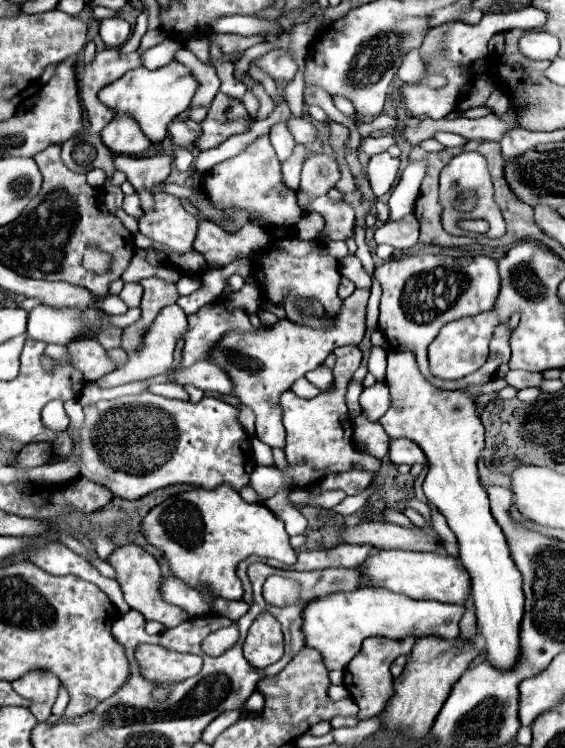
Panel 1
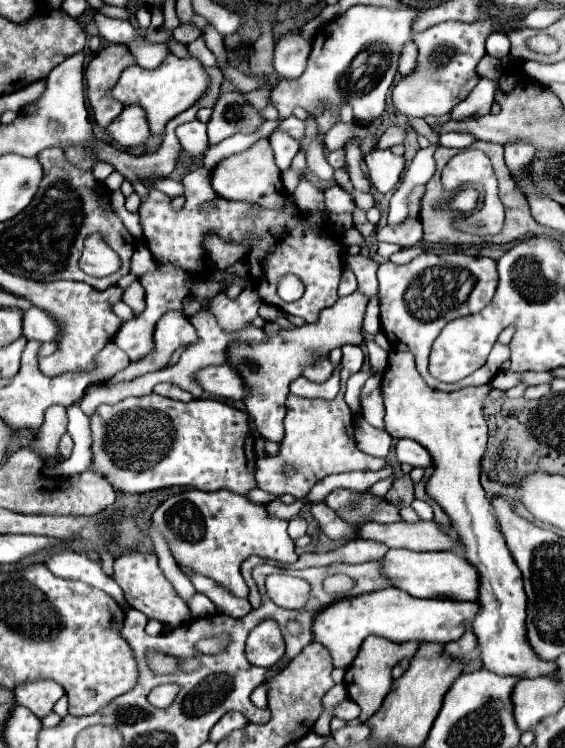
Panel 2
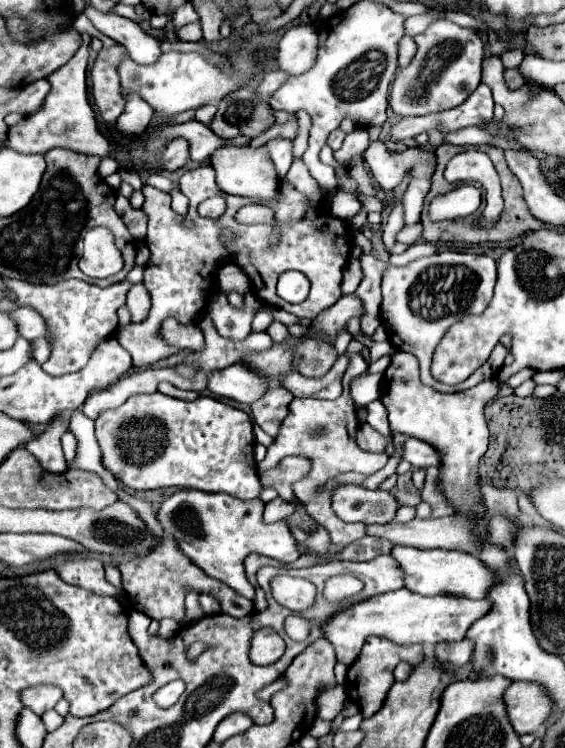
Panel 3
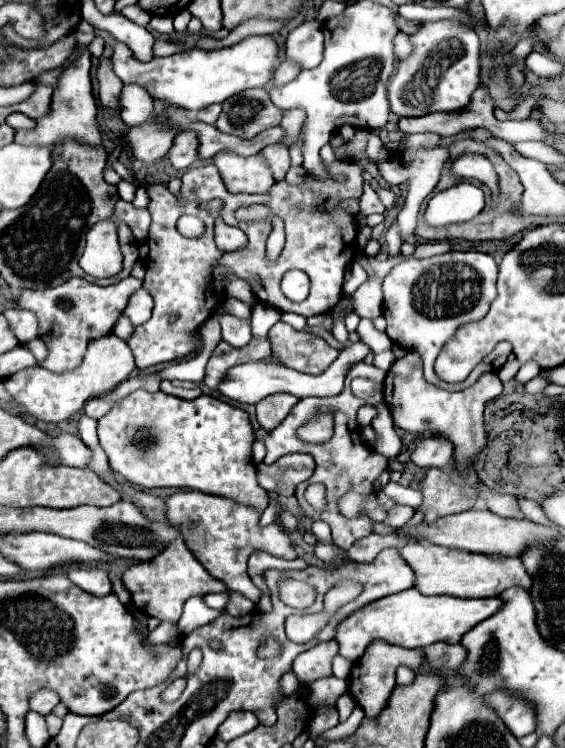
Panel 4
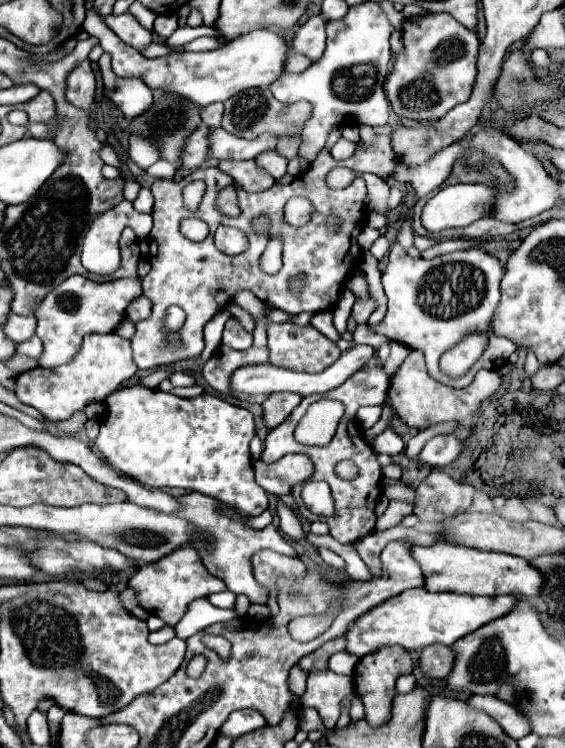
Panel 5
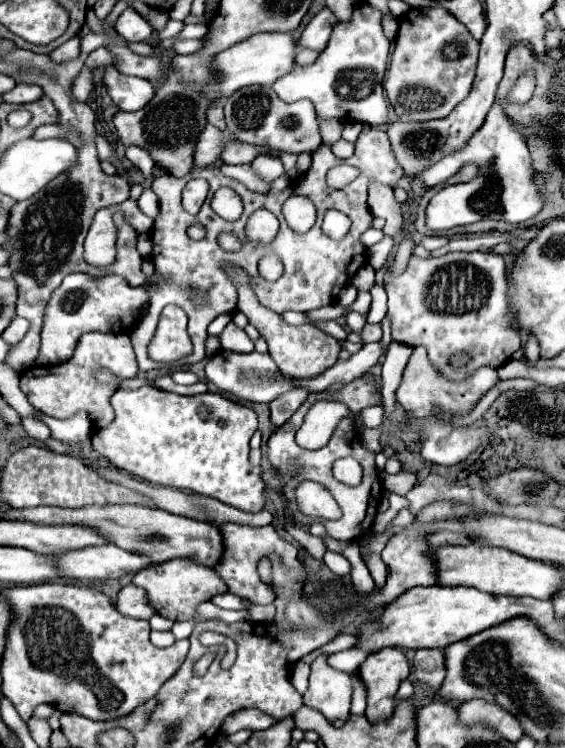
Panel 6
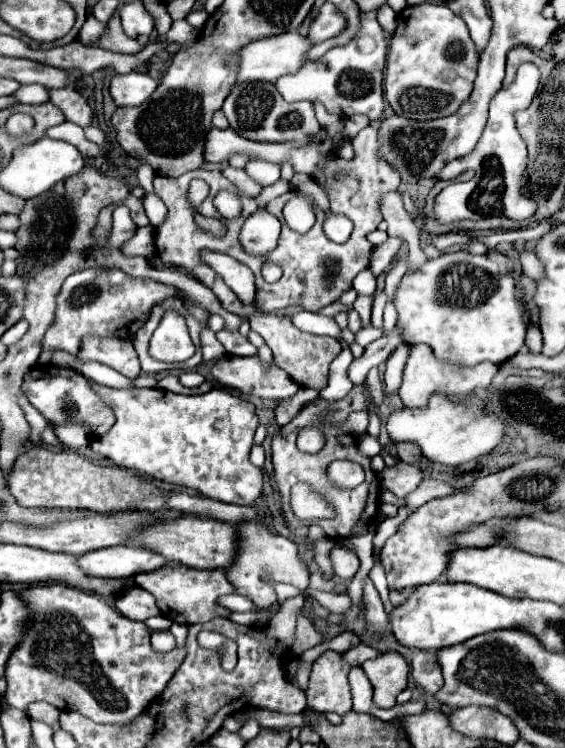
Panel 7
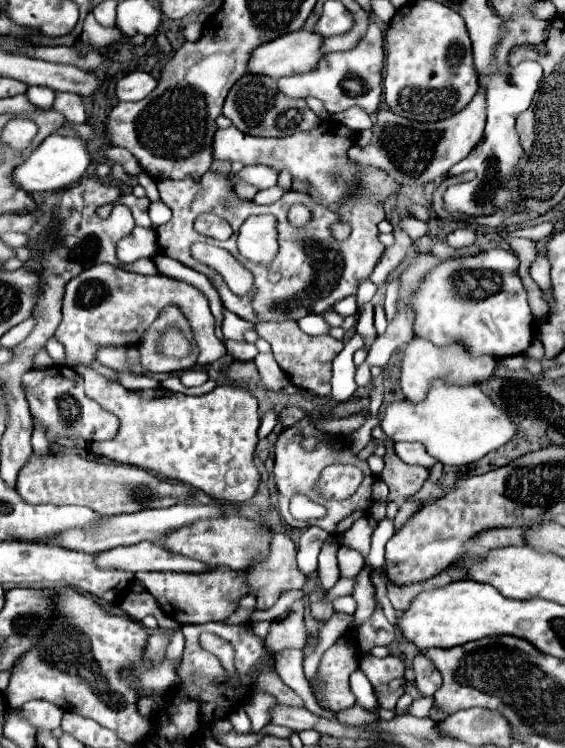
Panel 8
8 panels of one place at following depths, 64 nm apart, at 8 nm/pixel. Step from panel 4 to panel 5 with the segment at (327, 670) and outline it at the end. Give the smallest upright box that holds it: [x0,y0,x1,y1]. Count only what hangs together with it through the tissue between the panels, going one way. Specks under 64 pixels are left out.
[298,636,346,672]

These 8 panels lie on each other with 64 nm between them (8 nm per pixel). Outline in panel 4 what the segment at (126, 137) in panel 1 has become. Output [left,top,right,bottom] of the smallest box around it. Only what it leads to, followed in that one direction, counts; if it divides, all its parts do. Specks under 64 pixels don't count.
[120,84,152,126]

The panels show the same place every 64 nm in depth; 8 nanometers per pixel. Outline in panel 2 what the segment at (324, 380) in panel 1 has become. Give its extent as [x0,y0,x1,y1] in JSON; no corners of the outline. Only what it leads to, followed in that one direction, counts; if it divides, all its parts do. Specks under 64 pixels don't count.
[302,356,334,382]

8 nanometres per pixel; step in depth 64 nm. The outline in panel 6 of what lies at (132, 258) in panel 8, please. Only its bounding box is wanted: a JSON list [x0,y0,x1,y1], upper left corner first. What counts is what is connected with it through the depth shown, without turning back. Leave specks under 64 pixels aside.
[136,232,152,258]

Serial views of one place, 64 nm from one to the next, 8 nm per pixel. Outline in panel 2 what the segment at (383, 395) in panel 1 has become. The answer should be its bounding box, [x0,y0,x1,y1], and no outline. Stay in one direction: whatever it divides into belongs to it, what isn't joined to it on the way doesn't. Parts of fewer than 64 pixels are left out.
[362,388,384,428]

